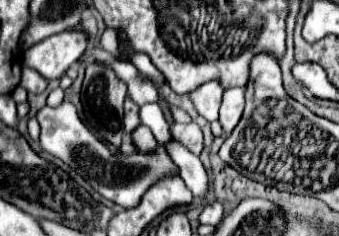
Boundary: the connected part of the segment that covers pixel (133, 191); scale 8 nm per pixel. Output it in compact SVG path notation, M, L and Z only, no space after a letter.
M62 102L56 108L44 106L38 110L36 118L42 128L40 146L48 154L60 158L70 168L74 168L78 174L82 174L84 180L104 198L116 202L118 206L126 210L134 208L140 202L140 196L144 196L144 192L148 192L148 188L156 184L160 176L174 176L180 172L176 170L176 164L172 164L172 158L168 156L168 152L164 152L162 144L152 152L134 152L128 156L112 154L108 146L102 144L98 138L94 138L94 134L82 124L74 104L70 102Z

